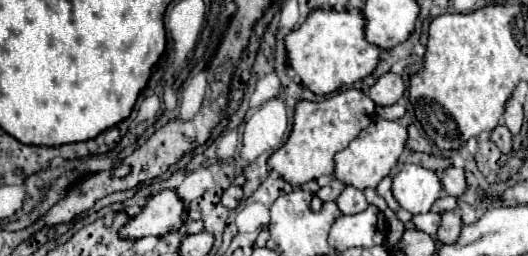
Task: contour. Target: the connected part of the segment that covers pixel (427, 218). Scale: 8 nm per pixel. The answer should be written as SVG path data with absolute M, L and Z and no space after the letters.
M428 211L428 213L422 213L422 215L414 215L412 223L416 225L416 229L420 229L420 231L424 231L424 233L434 237L438 227L440 227L440 223L442 223L442 217L440 217L440 213Z

